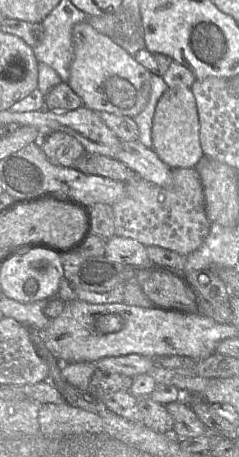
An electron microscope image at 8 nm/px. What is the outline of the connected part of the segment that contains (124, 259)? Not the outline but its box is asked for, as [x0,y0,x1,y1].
[105,236,149,266]

